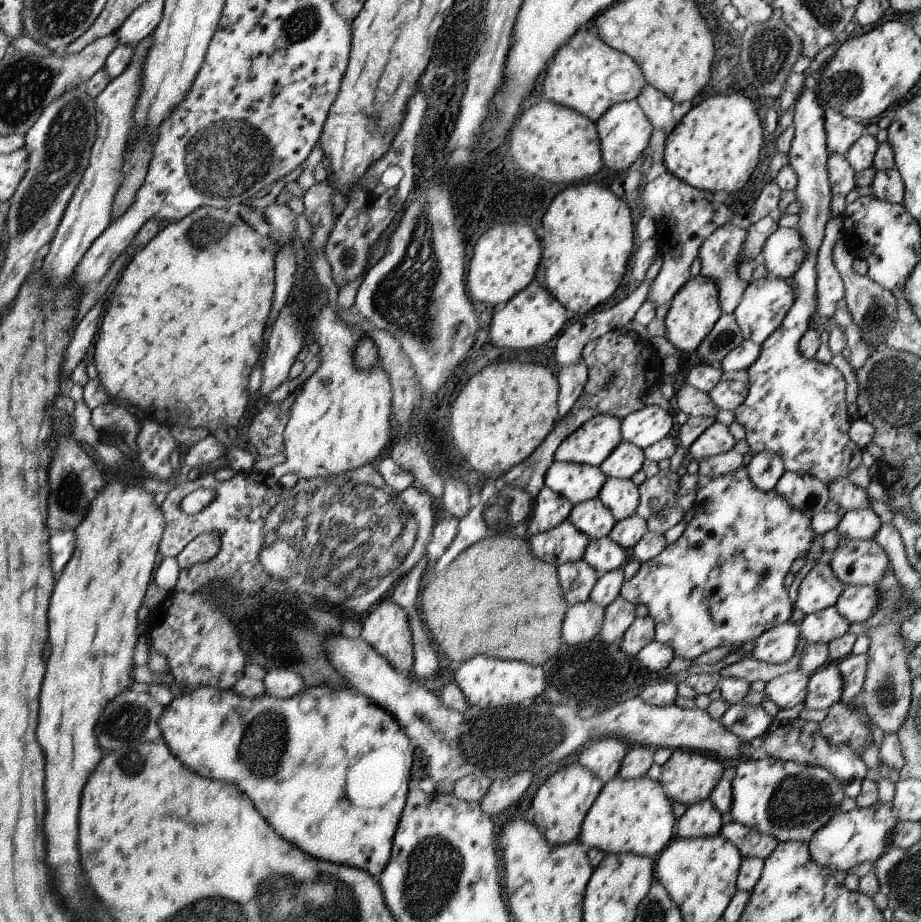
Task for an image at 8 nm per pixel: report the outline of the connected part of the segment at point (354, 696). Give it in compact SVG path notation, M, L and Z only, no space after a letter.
M326 685L304 687L296 696L284 698L284 700L268 696L268 694L256 696L256 698L246 698L246 696L240 696L233 689L220 690L214 686L200 686L192 692L183 692L179 698L174 698L168 706L165 706L165 713L162 714L158 726L161 727L162 740L165 741L170 752L177 755L178 760L182 758L182 762L186 762L186 766L190 766L192 770L198 770L198 774L202 774L206 778L234 782L236 786L242 786L242 790L246 790L246 794L249 795L258 812L266 814L266 822L270 822L270 826L274 826L274 830L278 830L278 834L282 834L282 838L286 838L288 842L294 842L294 846L298 846L300 850L306 850L306 854L314 856L314 858L322 858L323 861L344 866L358 867L360 870L369 872L378 880L390 860L394 834L408 798L408 786L410 786L408 782L411 779L410 770L412 770L412 762L414 762L412 754L415 745L412 744L406 730L372 698L368 698L362 693L358 694L356 690L350 688L334 690Z

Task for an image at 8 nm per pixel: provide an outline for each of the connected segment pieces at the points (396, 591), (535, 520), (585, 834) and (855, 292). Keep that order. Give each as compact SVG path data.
M424 556L408 574L398 580L392 588L390 596L388 596L396 606L401 606L407 615L420 611L416 608L416 600L418 600L418 594L421 594L420 582L422 582L428 561L429 558Z
M544 486L532 501L527 519L527 538L546 532L562 524L572 512L573 504L554 490Z
M616 775L609 780L598 794L594 804L588 810L579 836L586 848L598 848L606 854L630 853L655 858L670 844L675 836L677 820L674 816L672 801L664 794L660 781L644 776L637 779L620 778Z
M843 240L836 242L836 246L832 249L832 258L836 265L836 270L840 273L844 283L844 298L848 312L850 312L854 324L858 326L861 337L874 351L882 348L886 342L886 336L888 336L888 332L892 330L894 320L896 320L896 310L898 310L898 308L896 308L896 298L894 298L894 294L889 290L884 290L882 286L870 280L867 275L862 276L858 274L858 272L854 272L854 268L852 268L854 257L847 249Z

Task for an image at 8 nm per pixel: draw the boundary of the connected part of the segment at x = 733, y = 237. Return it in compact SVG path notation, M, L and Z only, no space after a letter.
M726 223L724 226L716 228L699 248L699 258L701 262L700 275L704 276L704 278L710 278L710 280L716 284L721 312L724 314L733 313L734 310L738 308L740 298L744 296L744 290L746 290L746 287L749 285L746 284L744 280L740 280L738 274L738 256L740 256L740 252L742 252L746 235L747 230L739 228L734 224Z

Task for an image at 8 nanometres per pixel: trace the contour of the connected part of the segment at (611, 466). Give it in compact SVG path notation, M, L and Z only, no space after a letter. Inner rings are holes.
M623 440L599 468L607 477L631 479L642 468L644 459L643 449Z

